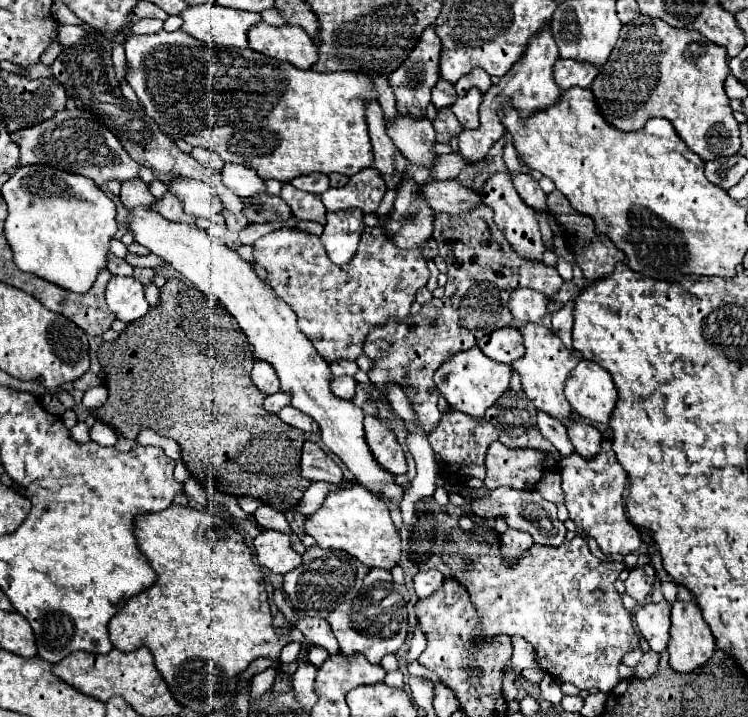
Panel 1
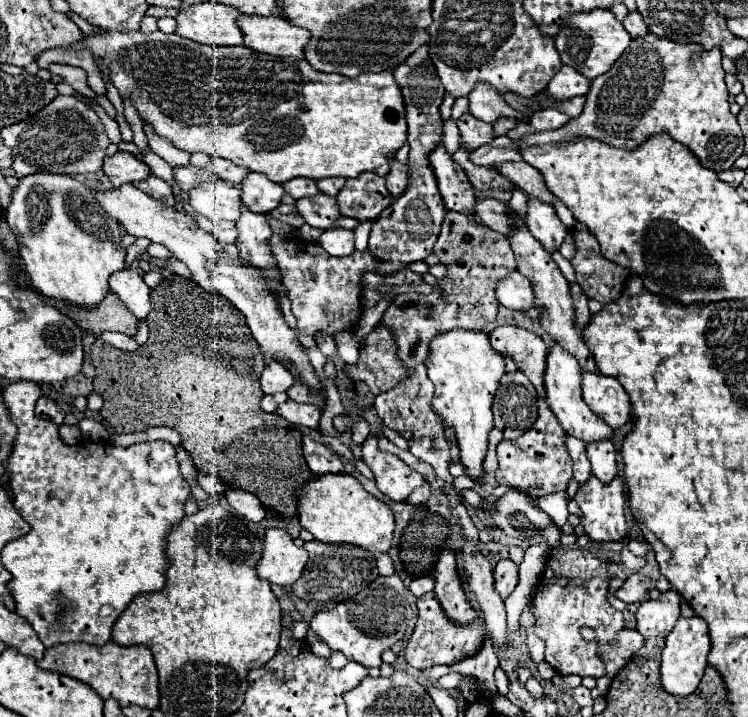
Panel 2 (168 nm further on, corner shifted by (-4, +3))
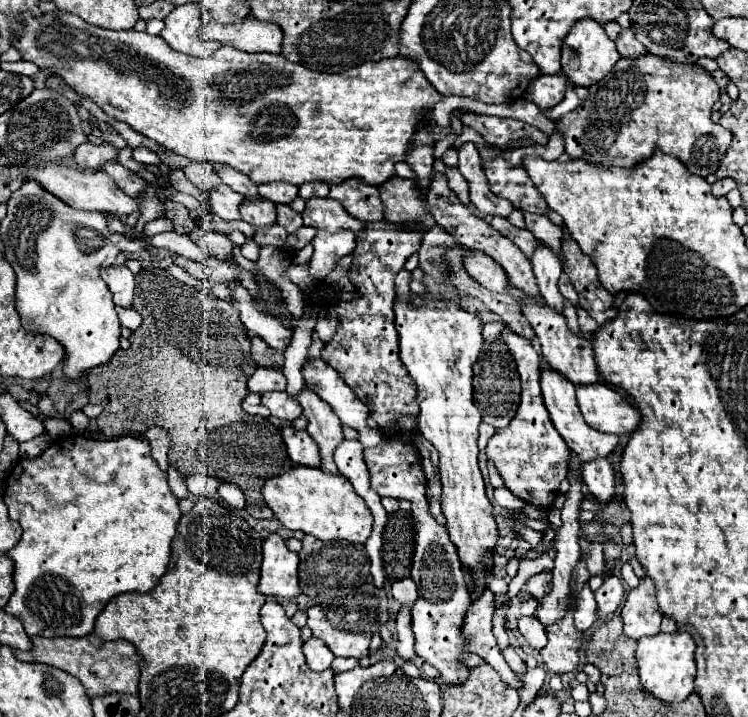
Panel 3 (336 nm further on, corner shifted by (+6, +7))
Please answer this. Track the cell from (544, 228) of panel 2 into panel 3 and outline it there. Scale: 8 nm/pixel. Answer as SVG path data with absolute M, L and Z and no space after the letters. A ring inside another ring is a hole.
M539 244L533 258L531 258L531 264L533 264L533 272L535 272L535 278L537 278L541 296L545 298L545 304L551 306L553 310L557 310L559 314L563 314L565 300L563 300L563 296L557 288L557 280L561 276L559 260L555 258L555 254L551 252L549 246Z

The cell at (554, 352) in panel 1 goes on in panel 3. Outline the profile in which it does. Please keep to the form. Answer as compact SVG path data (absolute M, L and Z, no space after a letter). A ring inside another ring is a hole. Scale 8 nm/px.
M545 370L545 372L541 372L541 394L543 394L543 402L545 402L545 408L551 416L553 426L557 428L561 438L567 442L569 450L581 458L581 462L607 458L615 450L615 446L619 444L619 436L601 434L601 432L593 430L581 418L581 412L579 412L579 406L575 400L575 386L571 382L565 382L565 378L561 378L559 374L553 374L553 370Z

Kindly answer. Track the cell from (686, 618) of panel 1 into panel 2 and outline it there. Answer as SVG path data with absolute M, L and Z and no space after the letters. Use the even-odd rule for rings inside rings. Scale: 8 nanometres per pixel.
M681 616L665 640L665 648L663 648L663 656L661 656L663 688L675 696L687 696L687 694L695 692L695 688L699 686L699 680L707 668L709 650L711 650L711 638L709 638L707 622L699 616L691 616L691 618Z

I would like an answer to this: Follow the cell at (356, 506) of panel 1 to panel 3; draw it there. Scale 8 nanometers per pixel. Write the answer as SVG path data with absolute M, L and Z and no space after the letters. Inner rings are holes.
M293 466L285 474L273 476L261 488L265 504L289 530L301 530L319 540L349 540L365 544L371 534L373 516L365 502L357 498L351 482L343 476L325 474L321 468Z

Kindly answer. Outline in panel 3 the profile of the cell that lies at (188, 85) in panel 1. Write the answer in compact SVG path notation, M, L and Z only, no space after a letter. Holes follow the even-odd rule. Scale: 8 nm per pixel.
M61 10L47 12L47 14L41 14L41 16L33 16L31 12L25 12L25 14L21 14L21 24L23 24L23 30L21 30L21 34L11 44L11 46L15 46L21 52L21 60L33 62L41 70L43 68L49 68L55 76L59 74L63 78L63 82L71 90L75 90L81 98L91 98L109 118L129 124L135 132L139 132L139 134L155 140L157 144L165 146L167 150L173 150L173 152L177 152L181 156L187 156L191 160L197 160L197 162L229 164L231 168L235 168L235 170L243 172L245 176L249 176L251 182L255 182L255 184L289 182L289 184L301 186L305 182L315 182L315 180L327 182L327 184L341 184L341 182L345 182L349 178L361 178L361 180L365 180L371 186L381 186L383 182L387 182L387 180L391 180L395 176L395 164L397 162L405 162L407 150L413 146L413 136L415 136L415 132L417 132L417 128L421 124L429 124L431 126L431 132L435 134L433 136L433 142L439 142L439 140L443 140L445 136L449 136L453 132L451 126L449 128L441 128L433 120L431 110L441 100L441 94L437 94L437 90L433 90L433 86L429 86L429 80L421 74L421 68L417 66L417 62L411 60L411 58L405 58L405 56L387 58L385 62L365 62L359 68L353 68L353 72L331 74L305 70L305 66L297 66L293 62L287 62L281 54L245 54L245 52L233 50L229 46L221 46L215 54L211 54L207 58L195 58L195 56L187 56L187 54L175 52L173 48L167 46L167 42L161 36L151 36L147 32L135 32L135 30L105 30L105 28L97 28L97 26L87 24L83 18L73 16L73 14L67 14L67 12L61 12ZM269 88L275 90L273 96L271 96L271 100L273 102L279 102L281 106L285 106L287 112L277 112L277 110L271 110L269 108L271 102L267 102L267 98L265 98L265 94L269 92ZM259 100L261 100L261 104L255 104L251 108L251 112L247 112L247 114L239 114L237 110L231 112L231 104L235 108L235 106L241 106L241 104L249 106L247 102L259 102Z

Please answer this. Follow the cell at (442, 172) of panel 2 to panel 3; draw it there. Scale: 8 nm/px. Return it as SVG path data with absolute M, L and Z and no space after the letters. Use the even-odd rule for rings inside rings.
M439 172L433 174L433 182L431 182L429 192L427 192L427 204L429 204L429 210L431 210L431 214L435 216L437 224L439 224L441 228L445 228L449 234L453 234L453 236L461 242L461 246L473 248L473 250L481 250L481 252L485 252L487 256L491 256L495 262L499 262L499 266L505 270L505 274L507 274L507 278L509 278L509 284L511 284L513 288L519 288L519 290L527 292L529 296L537 296L537 294L539 294L539 288L537 288L535 274L533 274L533 268L531 268L529 258L527 258L509 238L505 238L505 236L499 234L495 228L491 228L483 218L473 216L473 214L469 212L469 208L463 206L463 204L457 200L455 192L449 190L447 178L441 176Z

